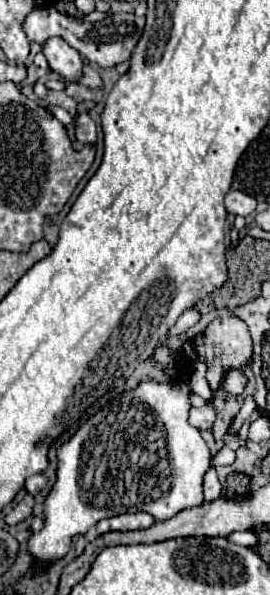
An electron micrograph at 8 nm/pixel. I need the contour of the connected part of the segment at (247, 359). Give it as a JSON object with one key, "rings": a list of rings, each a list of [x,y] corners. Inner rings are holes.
{"rings":[[[223,315],[223,317],[217,317],[215,321],[211,321],[209,327],[205,329],[205,335],[201,339],[199,337],[193,339],[193,347],[199,353],[199,359],[203,359],[209,367],[207,381],[209,381],[209,387],[213,387],[213,389],[219,387],[219,379],[227,367],[251,367],[253,345],[251,345],[249,327],[245,321],[241,321],[235,315]]]}

